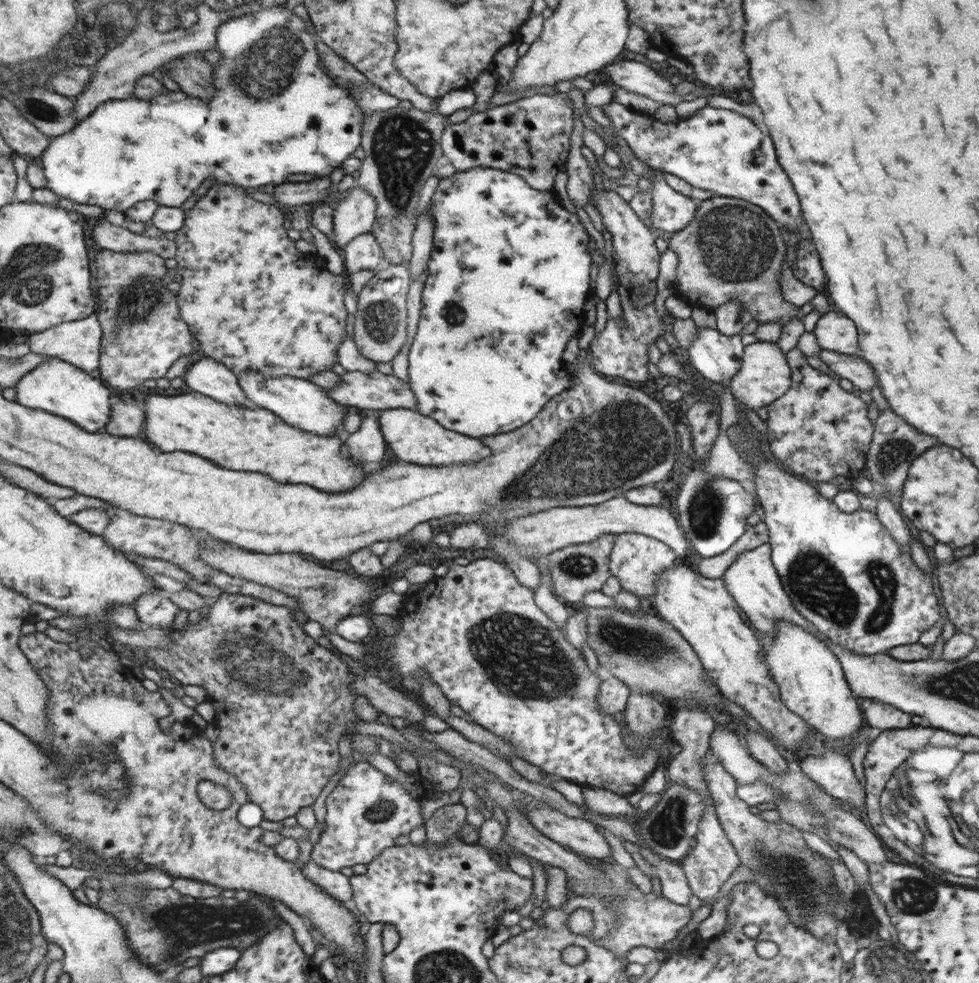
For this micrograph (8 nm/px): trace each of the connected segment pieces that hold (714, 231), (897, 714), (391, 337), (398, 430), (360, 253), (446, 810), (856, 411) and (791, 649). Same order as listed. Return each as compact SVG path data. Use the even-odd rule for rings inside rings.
M716 194L697 208L692 222L675 232L668 241L668 246L678 257L675 290L692 306L704 307L706 310L716 310L728 301L742 300L742 305L754 315L753 320L760 324L780 323L783 326L790 323L800 309L786 302L780 294L782 260L785 259L786 246L780 236L778 224L770 218L770 214L760 205L740 198L718 197Z
M863 699L863 711L866 713L867 723L871 728L903 729L914 726L911 714L902 712L895 706L870 699Z
M403 264L391 265L378 271L357 294L358 311L353 331L355 344L365 357L375 363L392 363L406 343L407 292L412 281L411 275Z
M391 408L379 410L379 412L384 438L400 462L439 467L440 465L478 463L492 456L492 450L484 442L475 437L464 436L464 433L444 428L439 421L424 416L416 409Z
M371 232L360 234L350 242L343 252L345 272L350 275L359 270L373 270L383 258L383 250Z
M461 803L442 806L425 822L426 838L432 843L444 843L459 834L466 820L467 810Z
M796 347L788 351L788 360L791 364L791 388L766 407L769 417L763 433L770 452L778 462L811 482L857 475L866 466L866 454L874 430L864 400L842 390L828 374L812 368Z
M790 621L778 622L778 634L773 637L765 636L764 640L767 664L770 665L771 676L774 676L772 679L779 685L780 695L792 712L798 713L817 733L821 732L828 738L844 738L862 730L862 708L858 708L856 698L850 696L852 692L844 680L839 657L824 640Z

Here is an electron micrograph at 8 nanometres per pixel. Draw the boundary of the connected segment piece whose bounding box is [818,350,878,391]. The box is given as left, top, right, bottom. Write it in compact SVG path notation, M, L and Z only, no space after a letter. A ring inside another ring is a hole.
M820 350L818 357L828 368L841 378L850 381L856 390L872 390L877 384L872 366L861 356Z

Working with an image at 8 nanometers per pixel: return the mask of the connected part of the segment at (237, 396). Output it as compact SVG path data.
M199 354L184 378L192 391L211 396L224 404L257 406L240 384L238 374L211 356Z

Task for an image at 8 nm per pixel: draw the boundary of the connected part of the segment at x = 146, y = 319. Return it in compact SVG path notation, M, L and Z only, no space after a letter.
M102 249L95 256L97 262L97 286L100 291L100 322L104 328L100 375L114 390L134 390L148 380L165 378L185 356L197 354L194 349L195 334L184 321L176 294L168 288L174 278L166 257L156 252L116 252Z

